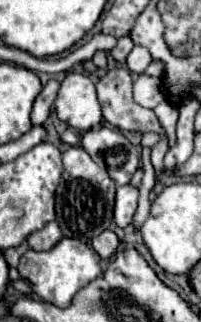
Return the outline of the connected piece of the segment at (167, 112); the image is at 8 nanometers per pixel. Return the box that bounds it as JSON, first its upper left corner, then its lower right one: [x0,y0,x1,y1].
[154,101,178,145]

